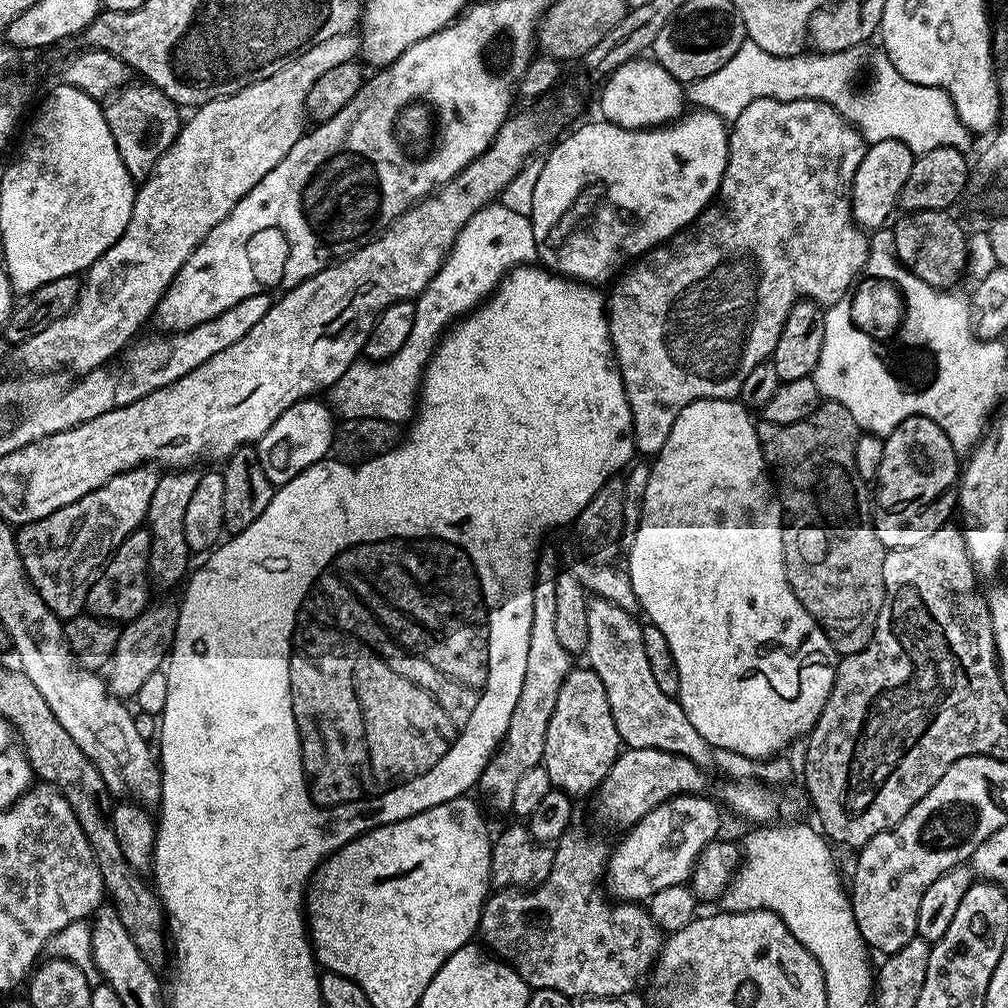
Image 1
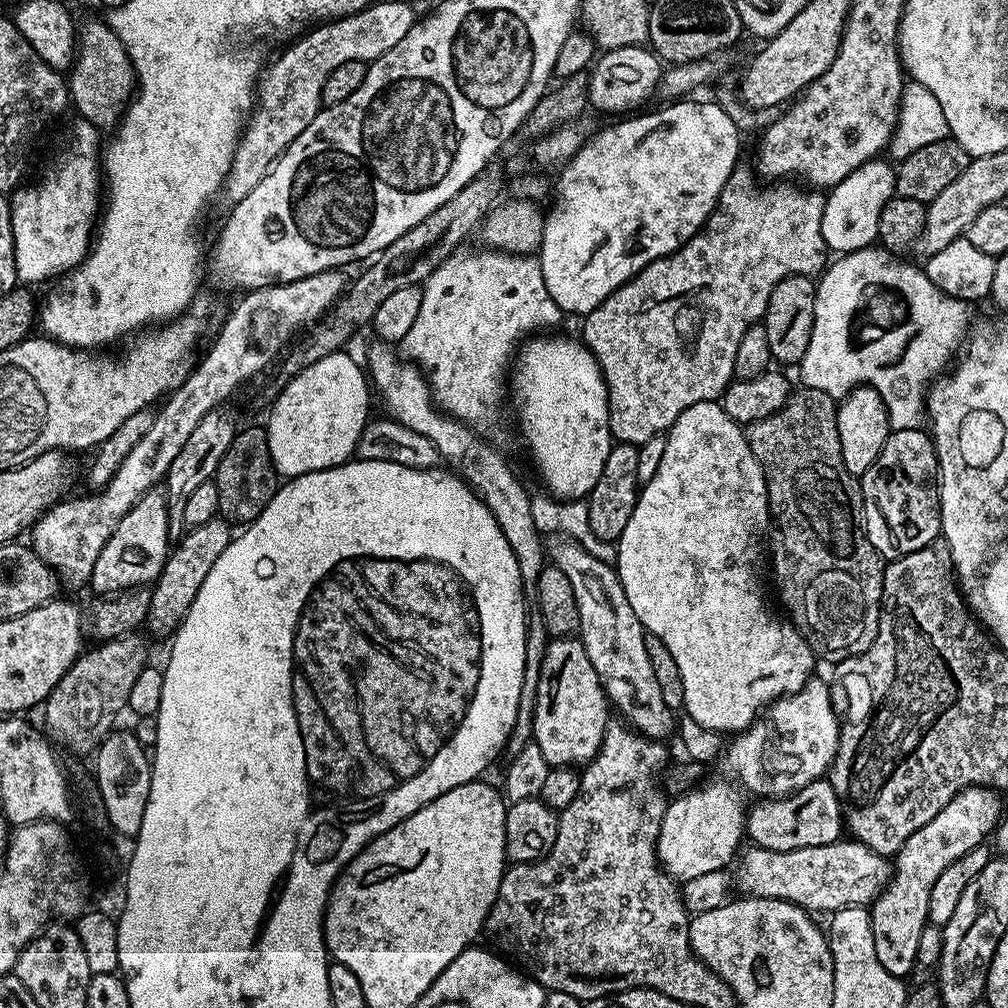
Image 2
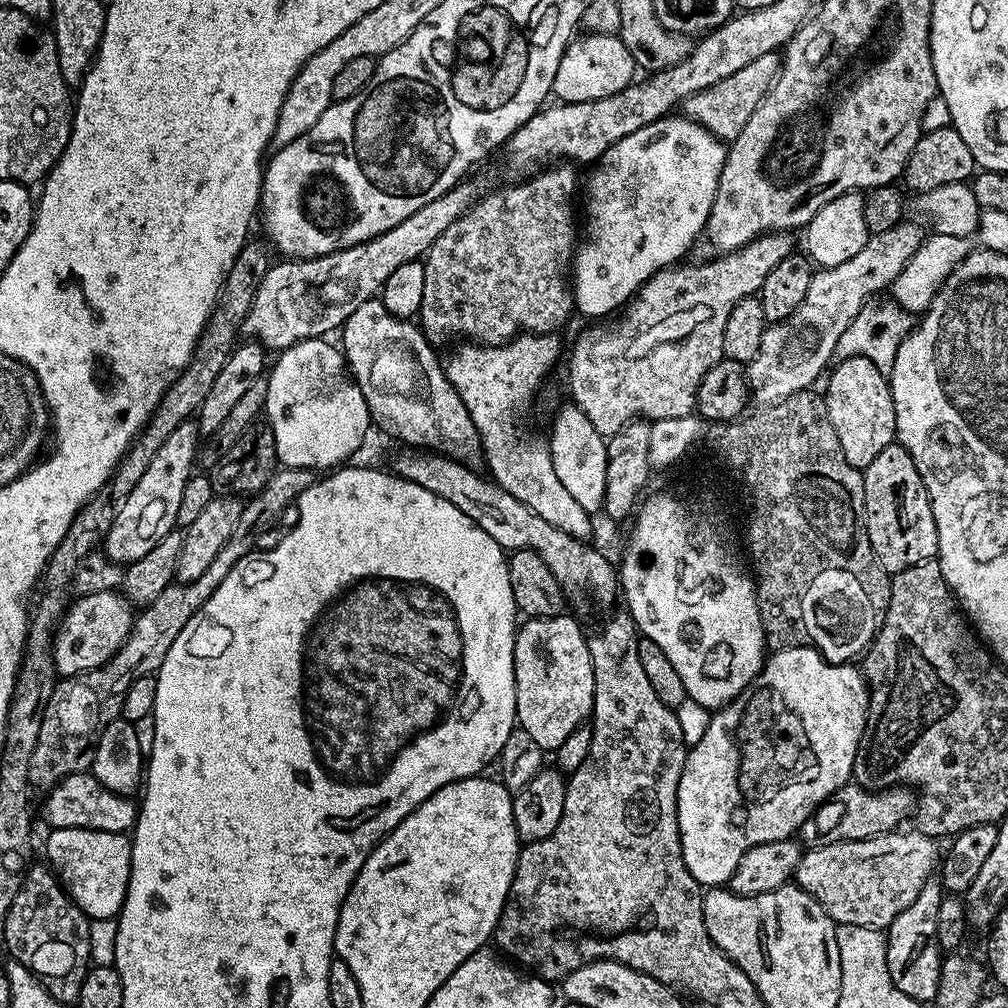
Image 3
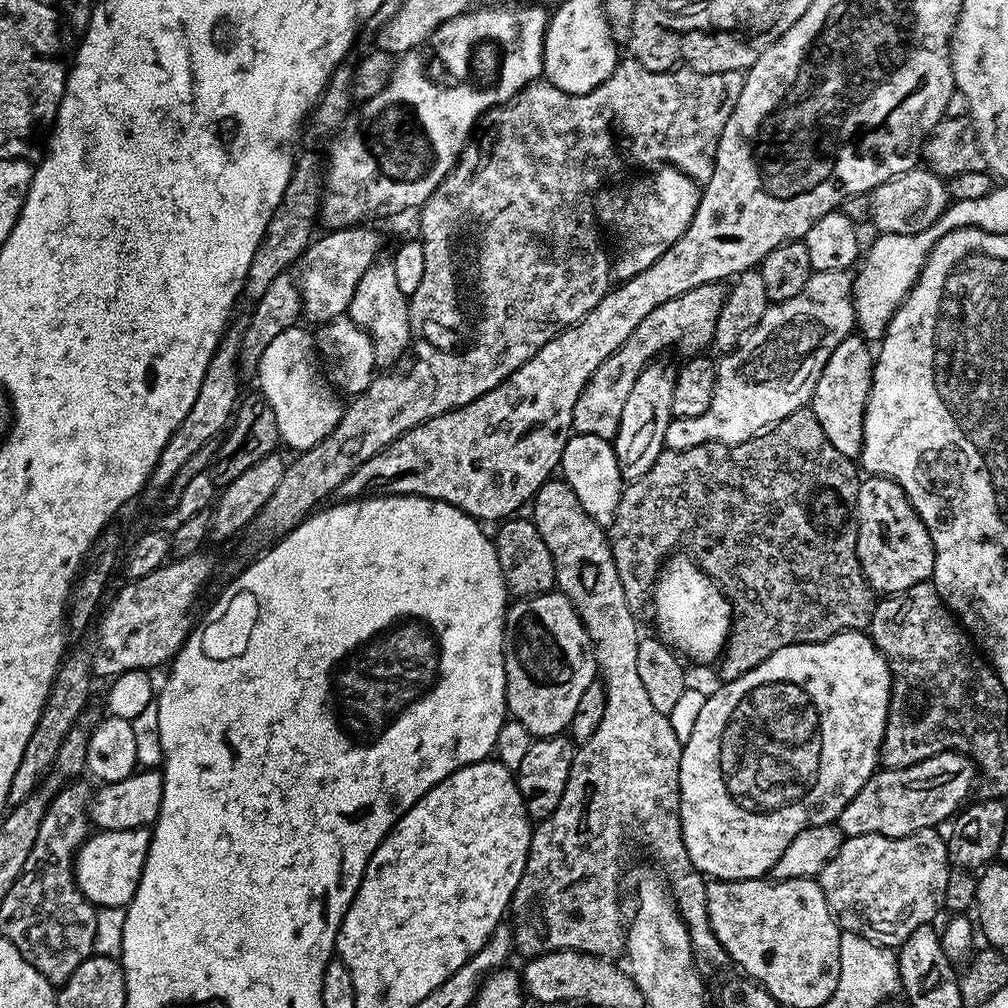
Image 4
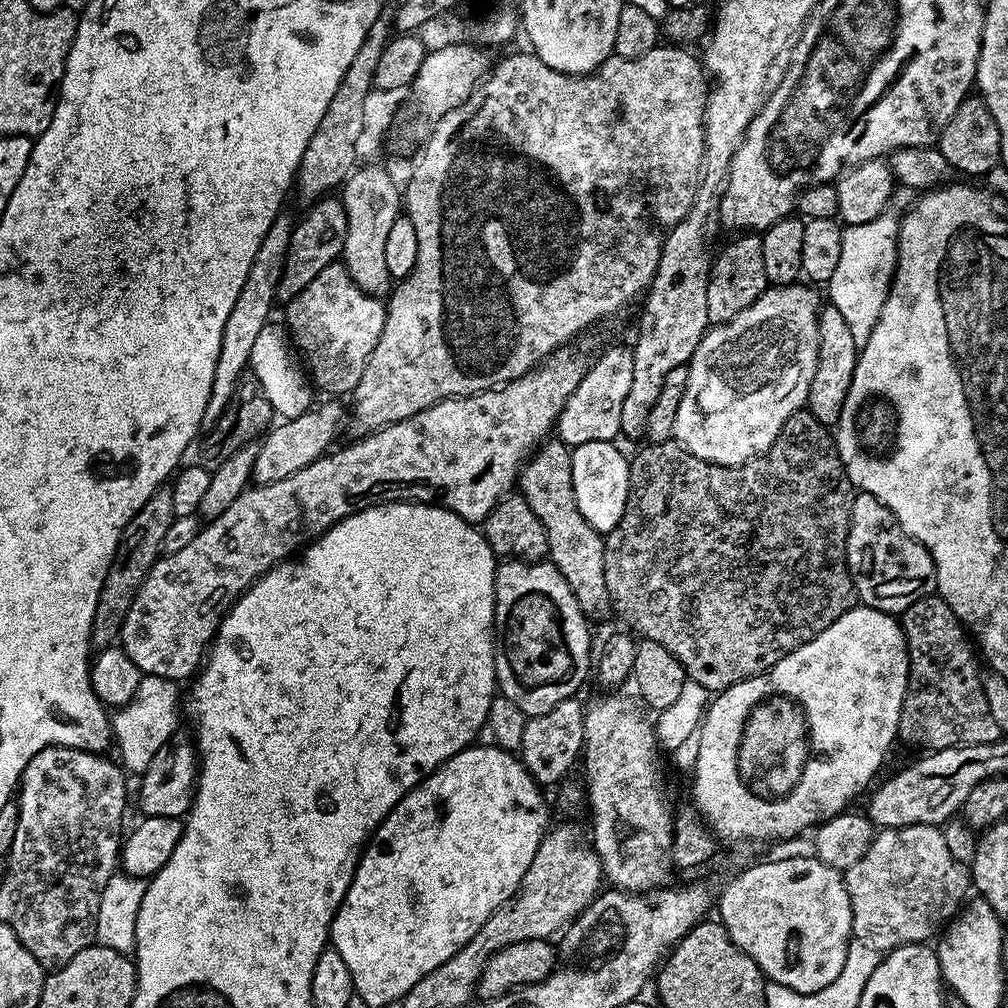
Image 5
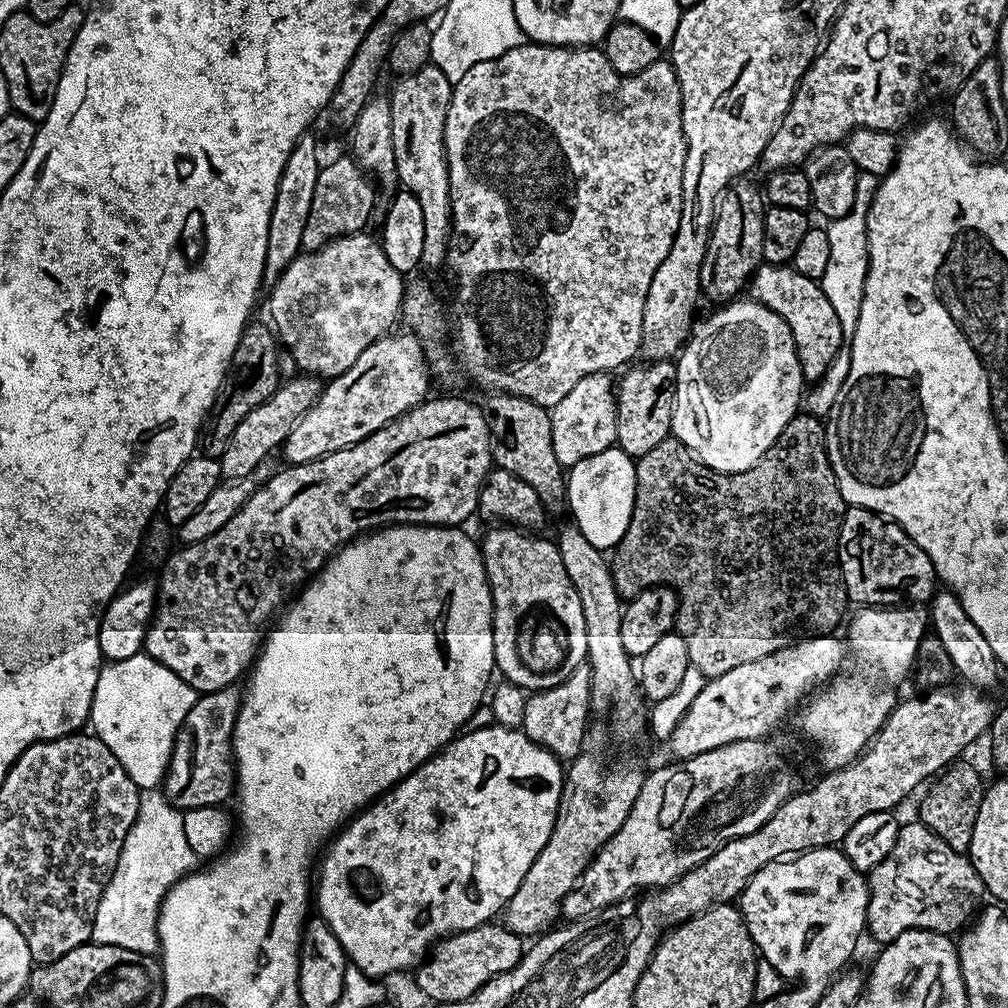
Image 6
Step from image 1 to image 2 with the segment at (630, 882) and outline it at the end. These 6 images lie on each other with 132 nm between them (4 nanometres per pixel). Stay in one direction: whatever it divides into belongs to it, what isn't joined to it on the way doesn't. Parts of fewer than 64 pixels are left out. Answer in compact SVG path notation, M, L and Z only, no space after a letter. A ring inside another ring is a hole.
M712 780L669 803L658 834L656 857L660 860L660 867L673 880L683 882L698 878L698 874L710 874L710 870L727 869L737 855L740 839L743 841L745 836L746 803L740 797L739 786L728 780Z

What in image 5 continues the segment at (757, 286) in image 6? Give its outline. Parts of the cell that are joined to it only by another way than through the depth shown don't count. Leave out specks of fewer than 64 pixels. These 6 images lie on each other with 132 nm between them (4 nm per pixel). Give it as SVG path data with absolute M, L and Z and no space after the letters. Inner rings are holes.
M831 302L825 303L818 313L816 322L818 338L818 354L814 378L808 391L807 411L818 418L826 426L835 425L836 419L842 414L842 402L846 402L846 390L850 390L850 382L854 378L854 366L858 355L858 346L854 342L854 334L850 334L850 326L846 326L846 318L838 314Z

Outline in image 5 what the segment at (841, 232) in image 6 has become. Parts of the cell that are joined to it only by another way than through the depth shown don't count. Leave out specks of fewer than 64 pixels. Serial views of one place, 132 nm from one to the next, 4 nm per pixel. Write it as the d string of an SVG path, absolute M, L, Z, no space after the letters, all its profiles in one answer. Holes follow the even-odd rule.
M889 206L870 222L849 224L842 231L842 255L834 266L834 274L826 282L827 299L846 318L846 326L850 326L850 334L854 334L857 346L863 346L870 338L874 326L878 322L878 314L882 314L882 306L888 297L888 289L892 286L892 275L896 272L896 239L900 233L901 213Z

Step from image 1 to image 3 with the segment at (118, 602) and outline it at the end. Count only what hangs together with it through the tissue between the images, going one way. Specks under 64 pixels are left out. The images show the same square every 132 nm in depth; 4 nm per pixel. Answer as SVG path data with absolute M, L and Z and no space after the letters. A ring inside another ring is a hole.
M192 422L180 424L178 430L174 430L166 442L162 442L150 466L146 466L142 478L138 478L138 486L134 486L134 490L130 490L130 498L122 502L122 510L118 510L118 518L114 518L114 526L110 526L110 534L104 539L102 548L111 560L125 565L134 563L138 558L150 554L150 550L154 550L154 546L158 546L158 542L162 542L162 538L177 527L182 490L186 490L186 482L194 474L201 443L202 433Z

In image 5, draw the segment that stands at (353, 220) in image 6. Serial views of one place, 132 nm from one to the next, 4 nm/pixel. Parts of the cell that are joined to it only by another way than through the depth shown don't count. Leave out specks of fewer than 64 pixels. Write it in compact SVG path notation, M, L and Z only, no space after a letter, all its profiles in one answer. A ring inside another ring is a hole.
M329 194L313 203L312 208L293 227L290 238L290 250L286 254L286 266L282 266L282 278L276 291L277 301L287 302L302 294L326 266L337 263L344 255L346 242L346 226L348 215L344 209L343 199ZM336 199L336 200L335 200Z

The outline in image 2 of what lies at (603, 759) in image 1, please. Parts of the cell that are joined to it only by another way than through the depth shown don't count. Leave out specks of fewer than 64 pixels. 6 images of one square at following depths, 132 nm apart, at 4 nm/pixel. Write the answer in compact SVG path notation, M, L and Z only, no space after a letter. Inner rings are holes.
M576 638L553 639L546 648L536 709L532 715L532 738L538 750L542 750L542 755L546 757L548 765L554 768L587 766L602 746L606 726L610 723L608 712L610 713L610 701L604 695L604 687L594 666L590 666L590 658L586 654L584 645Z

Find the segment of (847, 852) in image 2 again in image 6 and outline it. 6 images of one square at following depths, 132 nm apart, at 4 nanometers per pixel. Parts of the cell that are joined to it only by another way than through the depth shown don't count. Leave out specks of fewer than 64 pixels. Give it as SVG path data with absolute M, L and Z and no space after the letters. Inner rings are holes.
M919 822L901 823L894 850L890 850L890 854L886 854L886 858L882 858L882 862L867 873L866 879L866 932L880 946L915 928L945 934L959 933L977 915L981 907L980 899L986 896L982 878L974 870L971 859L963 852L950 850L938 834Z

